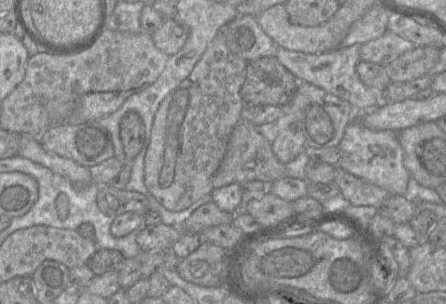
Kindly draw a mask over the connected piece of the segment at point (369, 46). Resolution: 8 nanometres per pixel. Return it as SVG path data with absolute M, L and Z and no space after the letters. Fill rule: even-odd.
M392 27L382 36L360 45L360 59L387 67L415 45L400 36Z

